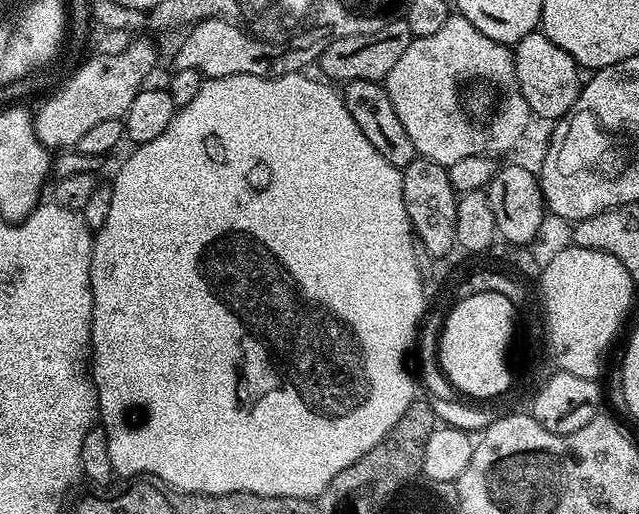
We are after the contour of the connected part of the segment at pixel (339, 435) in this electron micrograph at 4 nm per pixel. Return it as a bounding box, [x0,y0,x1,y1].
[89,72,425,495]

